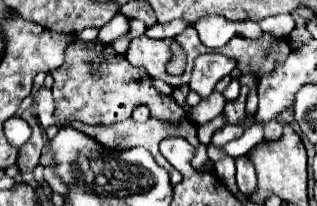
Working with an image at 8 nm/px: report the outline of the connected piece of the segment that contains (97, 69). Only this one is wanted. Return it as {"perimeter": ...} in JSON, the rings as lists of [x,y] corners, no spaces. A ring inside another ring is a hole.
{"perimeter":[[[74,40],[66,48],[64,64],[52,70],[54,102],[56,102],[56,120],[60,124],[70,124],[80,120],[84,124],[116,124],[126,120],[136,106],[148,106],[152,118],[178,126],[186,112],[166,94],[150,86],[148,74],[142,68],[128,64],[124,56],[118,56],[112,46],[102,42],[80,42]]]}

